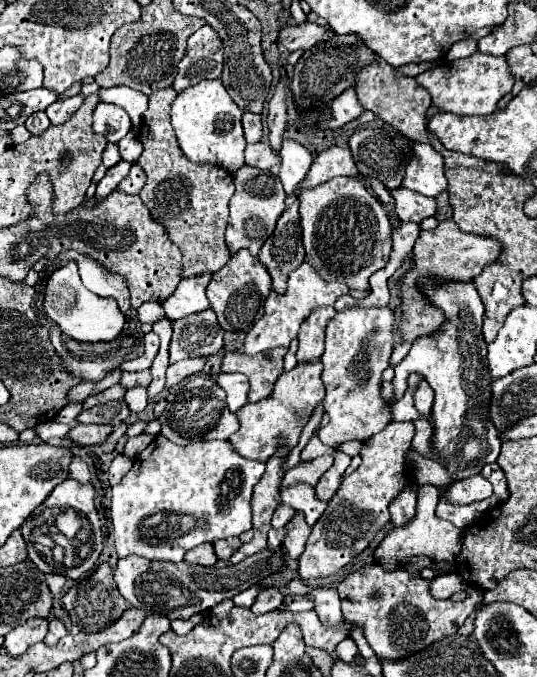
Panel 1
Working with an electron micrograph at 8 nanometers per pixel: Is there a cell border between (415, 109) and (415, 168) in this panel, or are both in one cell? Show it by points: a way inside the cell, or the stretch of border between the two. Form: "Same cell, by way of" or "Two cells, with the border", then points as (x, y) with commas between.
Two cells, with the border (411, 141), (418, 141), (431, 144), (432, 148), (434, 148), (436, 152), (439, 152), (443, 156), (445, 169)

